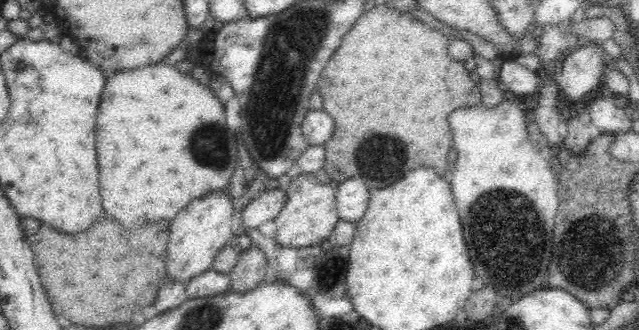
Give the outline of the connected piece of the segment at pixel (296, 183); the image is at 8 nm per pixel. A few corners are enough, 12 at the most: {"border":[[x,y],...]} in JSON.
{"border":[[290,180],[273,221],[278,245],[321,245],[339,222],[336,189]]}

